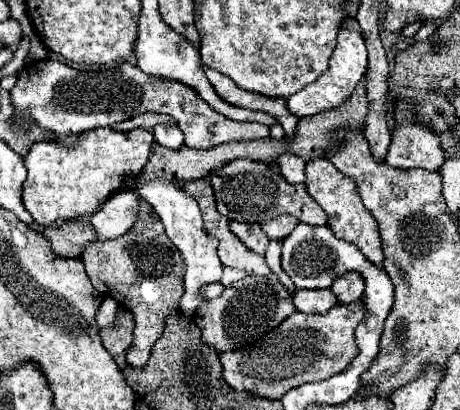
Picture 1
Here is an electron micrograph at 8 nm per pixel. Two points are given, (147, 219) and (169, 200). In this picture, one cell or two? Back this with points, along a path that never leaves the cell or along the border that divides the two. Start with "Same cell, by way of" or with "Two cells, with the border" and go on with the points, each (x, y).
Two cells, with the border (141, 200), (146, 200), (160, 216), (167, 238), (174, 243), (177, 250), (181, 251), (184, 260)

